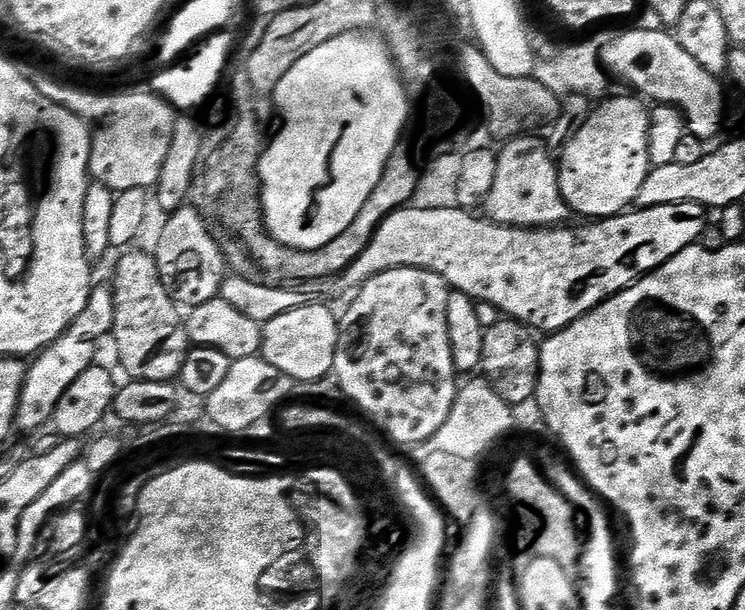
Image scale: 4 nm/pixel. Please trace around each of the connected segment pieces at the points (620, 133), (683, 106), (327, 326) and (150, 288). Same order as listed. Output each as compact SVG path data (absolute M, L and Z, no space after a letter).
M632 94L627 95L614 98L612 96L597 103L591 109L586 124L569 138L568 143L559 153L560 193L562 198L566 198L569 209L573 213L581 212L584 218L618 216L621 212L631 209L635 205L638 190L642 190L642 182L646 182L646 174L650 167L648 162L648 117L650 112L647 107L644 109L645 101L643 99Z
M640 26L637 32L622 33L609 44L607 42L603 45L602 67L613 81L621 80L622 83L629 84L633 93L649 101L652 99L656 104L670 104L673 108L680 109L686 117L687 131L699 140L711 142L719 134L720 127L724 124L724 88L720 85L721 81L714 74L702 70L702 65L691 54L686 54L671 31Z
M313 302L298 306L298 310L286 310L286 314L278 314L278 318L263 325L262 331L264 337L260 343L260 352L264 360L277 370L282 370L282 374L294 382L320 380L332 372L340 326L327 303Z
M128 250L116 264L116 277L110 280L114 294L114 322L112 323L111 339L116 339L116 356L124 367L129 381L172 382L179 377L182 362L186 362L186 354L190 347L188 325L176 301L170 298L166 286L162 286L162 274L158 274L158 262L151 251L132 252Z

